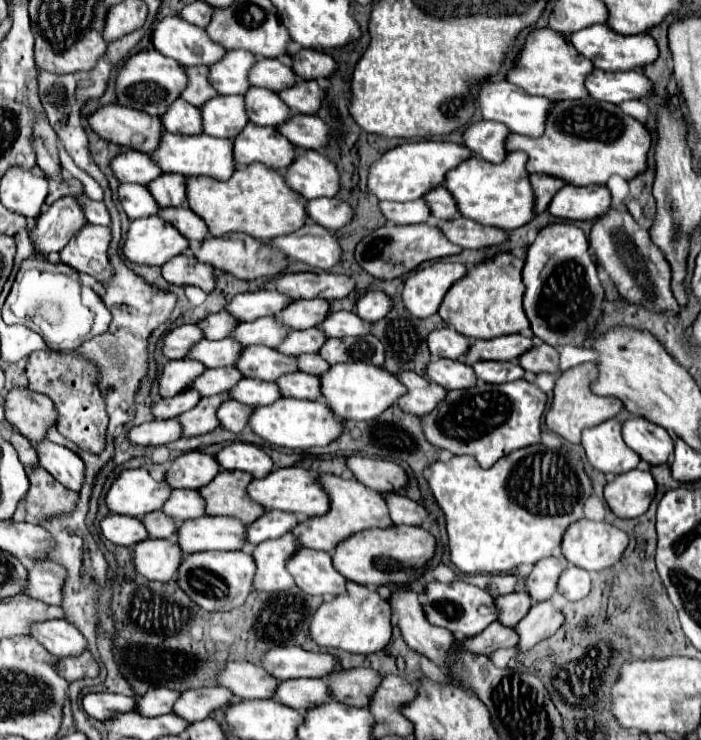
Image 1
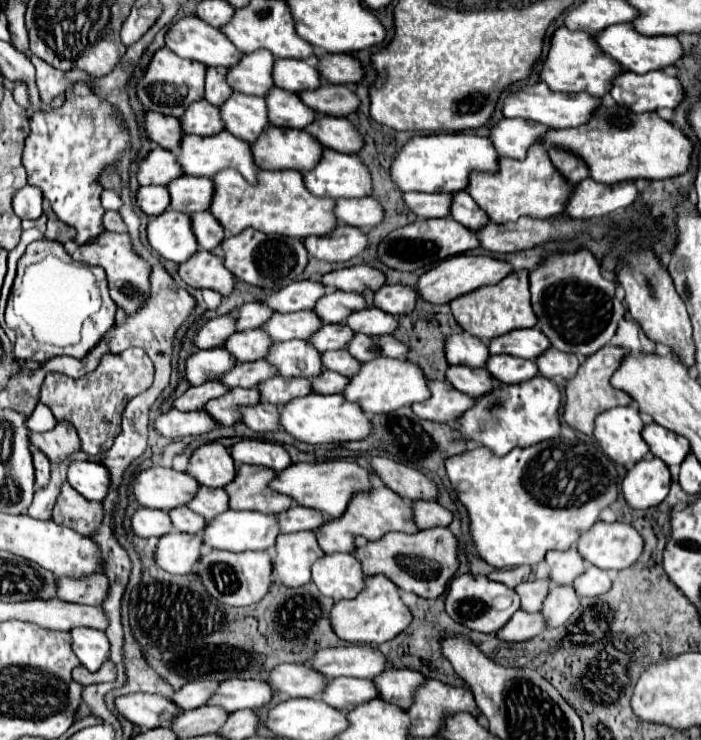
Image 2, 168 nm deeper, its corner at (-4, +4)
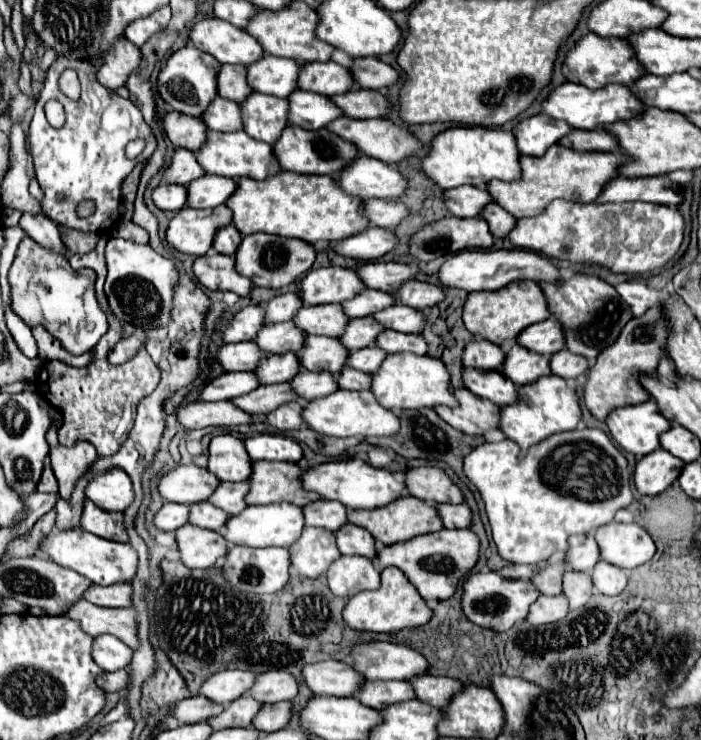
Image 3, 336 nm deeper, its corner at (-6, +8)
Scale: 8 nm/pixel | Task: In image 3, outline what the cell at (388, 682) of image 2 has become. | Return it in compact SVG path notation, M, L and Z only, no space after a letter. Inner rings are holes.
M418 674L416 678L408 680L414 688L414 694L420 702L430 704L430 706L444 706L456 690L460 690L462 682L446 676L430 676L430 674Z

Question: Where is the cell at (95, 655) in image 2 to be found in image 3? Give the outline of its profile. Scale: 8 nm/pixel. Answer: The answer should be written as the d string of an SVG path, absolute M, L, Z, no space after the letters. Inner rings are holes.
M100 634L100 638L94 638L92 658L102 670L116 672L116 670L128 666L130 658L132 658L132 650L128 646L124 646L124 642L120 642L118 638L114 638L110 634Z

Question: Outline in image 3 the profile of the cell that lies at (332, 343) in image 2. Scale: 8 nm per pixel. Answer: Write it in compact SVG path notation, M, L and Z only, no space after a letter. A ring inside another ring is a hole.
M366 316L366 318L354 318L346 324L346 330L344 334L340 336L340 342L342 346L346 346L348 350L360 350L360 348L366 348L366 346L372 346L376 336L382 332L384 328L372 318L372 316Z

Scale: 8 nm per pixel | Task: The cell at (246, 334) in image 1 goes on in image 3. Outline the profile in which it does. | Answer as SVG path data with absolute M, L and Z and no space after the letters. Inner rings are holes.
M324 304L324 306L302 306L296 316L294 324L304 334L320 334L338 338L344 332L348 316L344 316L340 304Z

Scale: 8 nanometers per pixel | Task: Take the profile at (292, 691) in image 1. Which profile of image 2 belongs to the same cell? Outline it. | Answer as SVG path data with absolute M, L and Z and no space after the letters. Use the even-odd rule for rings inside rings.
M334 678L328 682L320 698L338 710L354 710L356 706L378 698L378 690L372 680Z

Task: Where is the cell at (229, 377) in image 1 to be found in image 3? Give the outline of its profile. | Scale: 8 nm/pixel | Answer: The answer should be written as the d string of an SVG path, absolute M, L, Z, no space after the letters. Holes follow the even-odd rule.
M294 352L286 354L274 354L260 360L260 366L254 370L260 384L278 384L288 382L300 372L300 364Z

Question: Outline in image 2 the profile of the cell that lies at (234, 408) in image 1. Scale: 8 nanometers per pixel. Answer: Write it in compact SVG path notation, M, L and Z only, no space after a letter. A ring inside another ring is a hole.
M258 404L258 406L250 406L250 408L242 408L242 422L256 430L256 432L276 432L280 430L280 422L278 422L278 406L274 404Z

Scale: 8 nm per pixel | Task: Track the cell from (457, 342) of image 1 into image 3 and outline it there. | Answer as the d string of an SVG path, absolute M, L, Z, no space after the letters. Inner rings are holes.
M476 338L476 340L468 342L468 346L464 346L462 362L466 368L500 370L502 362L504 362L504 352L496 344L488 342L484 338Z

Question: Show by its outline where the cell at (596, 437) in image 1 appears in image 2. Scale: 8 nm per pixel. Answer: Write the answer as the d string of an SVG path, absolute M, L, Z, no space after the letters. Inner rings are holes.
M612 408L596 418L594 438L614 462L632 466L650 452L642 438L642 428L644 422L638 408Z

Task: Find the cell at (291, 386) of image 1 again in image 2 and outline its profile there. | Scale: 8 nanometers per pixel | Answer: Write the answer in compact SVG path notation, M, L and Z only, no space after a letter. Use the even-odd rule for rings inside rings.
M324 370L320 376L312 378L312 390L318 394L340 394L346 384L348 384L346 376L330 370Z

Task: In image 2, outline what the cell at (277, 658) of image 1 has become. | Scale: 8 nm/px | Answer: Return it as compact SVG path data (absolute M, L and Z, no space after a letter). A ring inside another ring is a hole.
M368 644L320 650L318 654L314 654L310 664L328 678L376 678L388 668L386 656L378 648Z

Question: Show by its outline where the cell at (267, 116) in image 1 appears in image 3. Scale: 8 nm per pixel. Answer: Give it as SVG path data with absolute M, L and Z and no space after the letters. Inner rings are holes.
M294 90L288 96L288 104L290 104L288 122L304 130L320 130L334 118L342 116L340 108L336 108L334 102L330 102L330 98L324 98L314 92Z

